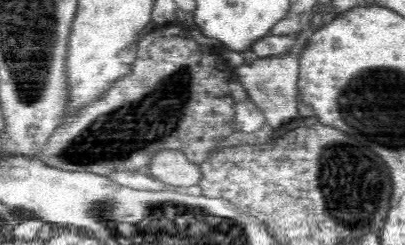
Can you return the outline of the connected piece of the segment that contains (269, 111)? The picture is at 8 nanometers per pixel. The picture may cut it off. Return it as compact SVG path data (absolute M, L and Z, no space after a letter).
M296 50L280 56L258 58L253 64L242 64L235 69L235 76L239 78L248 93L250 101L256 105L266 117L268 125L276 130L290 119L297 116L299 106L298 80L300 75L299 55Z

